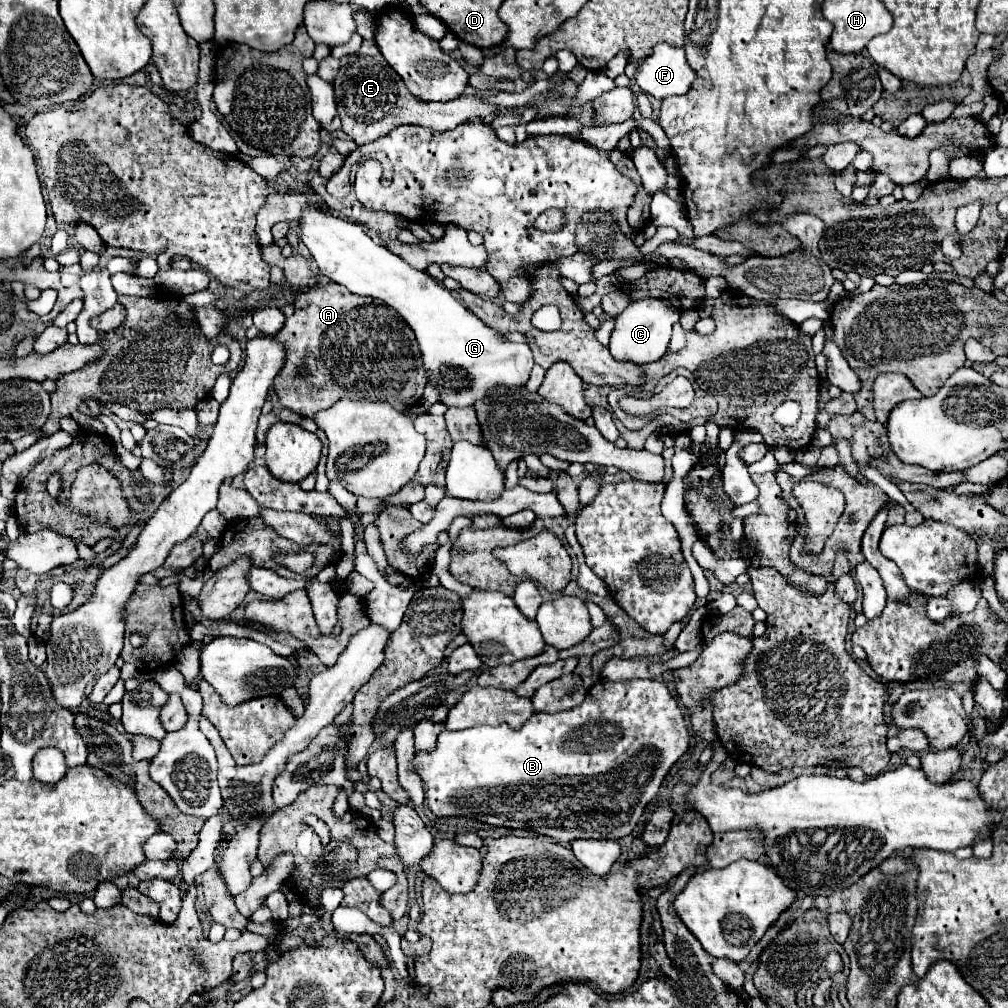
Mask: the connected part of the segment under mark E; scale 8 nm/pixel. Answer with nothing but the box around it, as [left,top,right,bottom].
[333,42,505,146]

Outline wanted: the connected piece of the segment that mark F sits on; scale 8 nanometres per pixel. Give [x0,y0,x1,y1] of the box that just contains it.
[635,42,695,100]

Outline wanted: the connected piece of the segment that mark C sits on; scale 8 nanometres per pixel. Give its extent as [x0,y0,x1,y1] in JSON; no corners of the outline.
[609,298,681,364]

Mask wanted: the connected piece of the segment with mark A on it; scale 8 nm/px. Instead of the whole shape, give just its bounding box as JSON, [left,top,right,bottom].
[273,282,427,418]

